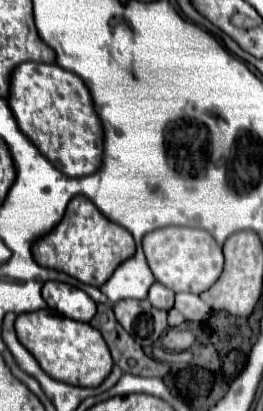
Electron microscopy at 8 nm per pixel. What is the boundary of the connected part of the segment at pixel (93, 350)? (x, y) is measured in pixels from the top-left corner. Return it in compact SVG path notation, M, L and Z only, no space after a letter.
M50 308L20 314L16 318L16 334L22 346L38 360L40 368L54 380L60 380L72 386L96 388L112 372L114 360L110 356L110 350L102 334L90 324L60 316Z

